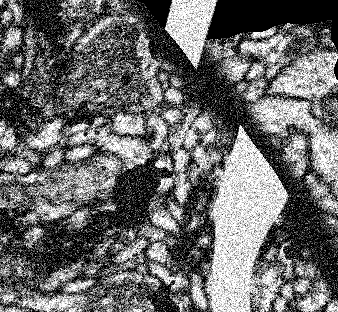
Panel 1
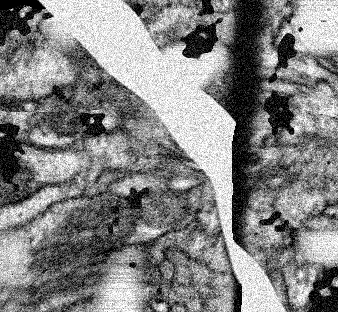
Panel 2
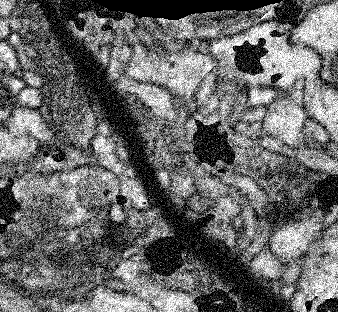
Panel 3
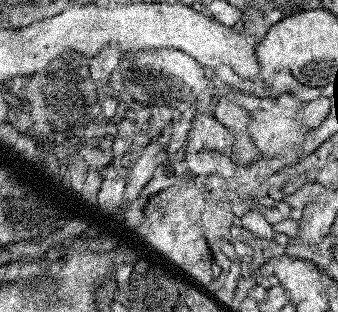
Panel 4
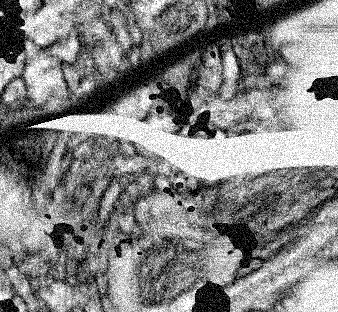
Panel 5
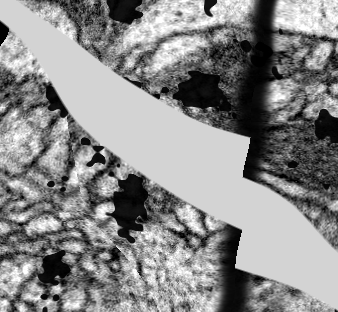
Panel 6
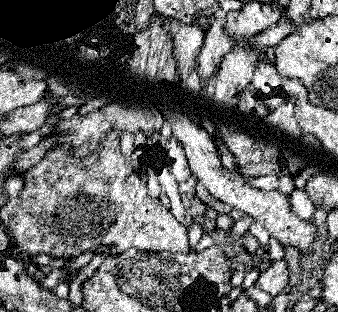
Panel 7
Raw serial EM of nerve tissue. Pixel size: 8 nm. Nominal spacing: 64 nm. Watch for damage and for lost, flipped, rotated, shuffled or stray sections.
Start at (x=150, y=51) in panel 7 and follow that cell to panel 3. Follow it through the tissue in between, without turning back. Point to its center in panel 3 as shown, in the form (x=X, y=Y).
(x=138, y=109)

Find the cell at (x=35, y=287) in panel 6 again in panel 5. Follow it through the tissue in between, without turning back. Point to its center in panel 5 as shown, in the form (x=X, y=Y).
(x=57, y=297)

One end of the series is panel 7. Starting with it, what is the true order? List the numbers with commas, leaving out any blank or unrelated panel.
7, 5, 3, 1, 2, 4, 6

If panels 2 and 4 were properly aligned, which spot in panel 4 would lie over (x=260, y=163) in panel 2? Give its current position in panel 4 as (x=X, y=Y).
(x=176, y=175)

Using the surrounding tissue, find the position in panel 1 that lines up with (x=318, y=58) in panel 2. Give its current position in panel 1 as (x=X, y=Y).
(x=314, y=104)

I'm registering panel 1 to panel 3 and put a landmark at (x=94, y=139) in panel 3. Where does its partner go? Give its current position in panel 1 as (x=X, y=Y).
(x=66, y=137)

